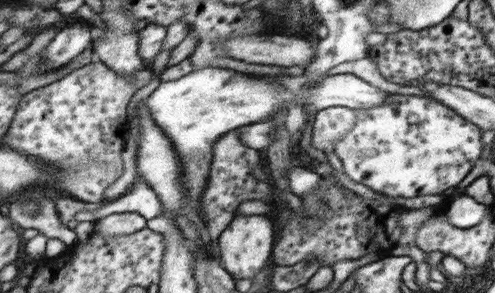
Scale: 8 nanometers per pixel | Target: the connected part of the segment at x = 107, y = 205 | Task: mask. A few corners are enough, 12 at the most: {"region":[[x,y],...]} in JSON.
{"region":[[136,173],[123,196],[96,210],[75,212],[75,222],[136,212],[145,220],[161,214],[161,201]]}

